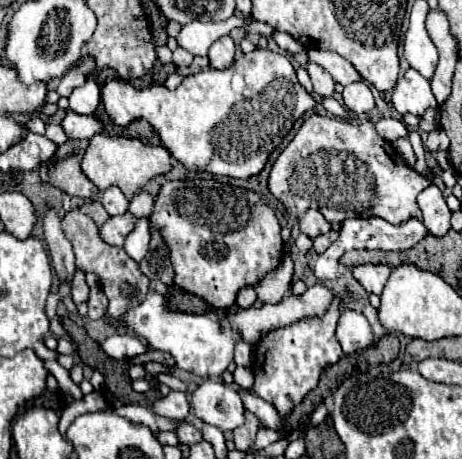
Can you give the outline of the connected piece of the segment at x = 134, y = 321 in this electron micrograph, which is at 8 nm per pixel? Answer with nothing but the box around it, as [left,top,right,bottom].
[122,292,240,380]

